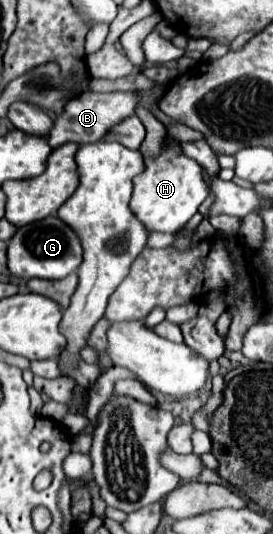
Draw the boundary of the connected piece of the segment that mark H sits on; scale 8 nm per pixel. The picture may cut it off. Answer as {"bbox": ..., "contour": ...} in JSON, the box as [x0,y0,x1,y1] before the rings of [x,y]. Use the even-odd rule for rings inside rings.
{"bbox":[131,137,209,233],"contour":[[[165,137],[165,147],[161,149],[161,155],[145,159],[145,169],[135,177],[131,209],[143,221],[149,233],[175,233],[187,225],[187,221],[197,213],[207,195],[209,187],[203,181],[201,165],[193,159],[187,159],[177,141],[169,143],[169,137]]]}

